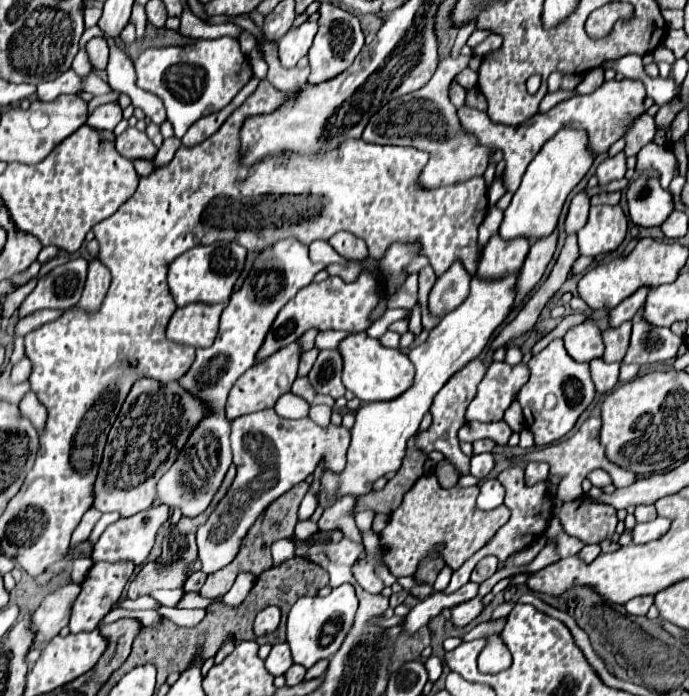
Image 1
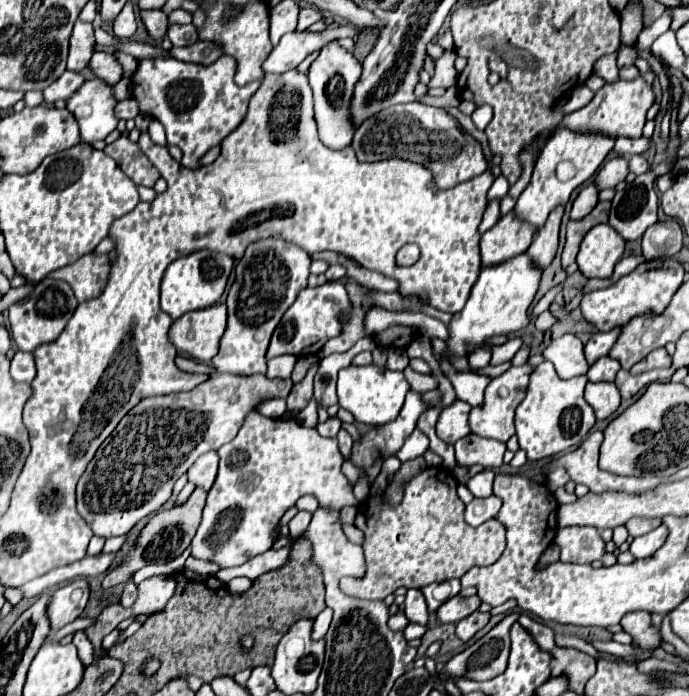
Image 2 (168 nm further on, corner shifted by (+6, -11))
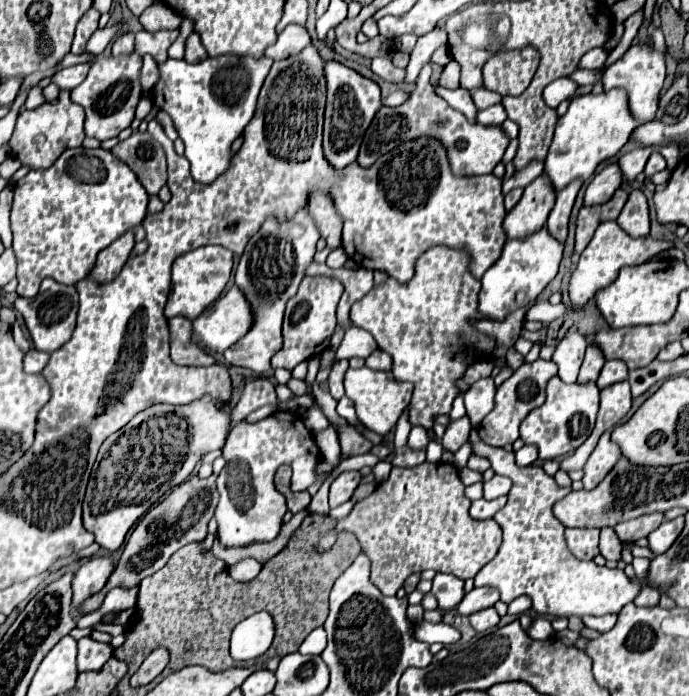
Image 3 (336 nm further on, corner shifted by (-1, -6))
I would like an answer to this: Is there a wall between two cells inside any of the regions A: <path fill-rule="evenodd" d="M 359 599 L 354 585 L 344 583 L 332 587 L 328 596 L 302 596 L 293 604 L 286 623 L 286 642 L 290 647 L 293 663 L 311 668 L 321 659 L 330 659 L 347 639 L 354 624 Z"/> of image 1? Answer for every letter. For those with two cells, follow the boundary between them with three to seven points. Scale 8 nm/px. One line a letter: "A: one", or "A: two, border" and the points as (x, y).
A: one

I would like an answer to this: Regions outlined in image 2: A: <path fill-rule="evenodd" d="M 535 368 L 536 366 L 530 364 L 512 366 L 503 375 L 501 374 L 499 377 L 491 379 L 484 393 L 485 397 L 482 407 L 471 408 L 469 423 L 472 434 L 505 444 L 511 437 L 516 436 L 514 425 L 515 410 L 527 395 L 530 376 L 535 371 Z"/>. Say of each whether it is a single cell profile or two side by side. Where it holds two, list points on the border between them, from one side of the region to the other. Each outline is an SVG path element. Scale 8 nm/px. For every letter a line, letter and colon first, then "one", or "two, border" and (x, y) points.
A: one

